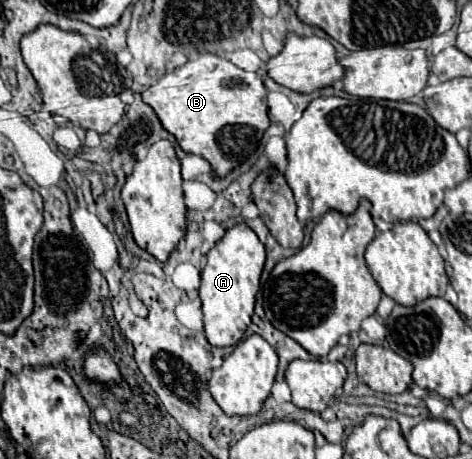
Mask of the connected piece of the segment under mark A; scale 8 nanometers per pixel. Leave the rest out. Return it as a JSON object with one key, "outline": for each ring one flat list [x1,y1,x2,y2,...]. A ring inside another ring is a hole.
{"outline":[[237,223,209,249,207,263,201,269,199,297,203,305,205,335,211,345,237,345,247,325,251,323,255,295,259,291,259,277,265,263,265,247,247,223]]}

